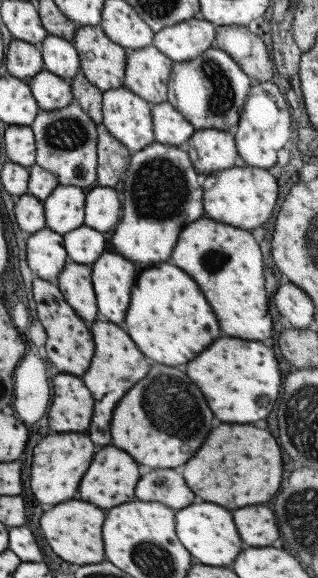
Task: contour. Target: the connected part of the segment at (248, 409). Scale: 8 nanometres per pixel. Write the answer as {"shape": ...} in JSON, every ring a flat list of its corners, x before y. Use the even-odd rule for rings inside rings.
{"shape":[[218,338,186,364,186,374,200,388,208,408,220,422,248,424,266,418,278,398,280,372,276,360,278,358,272,356,272,350,260,342]]}

